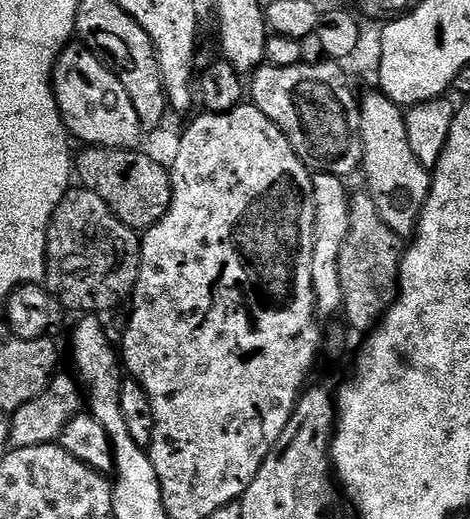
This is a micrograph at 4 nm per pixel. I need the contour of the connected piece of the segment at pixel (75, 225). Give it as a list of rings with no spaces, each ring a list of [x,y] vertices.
[[[72,188],[53,212],[47,229],[47,290],[63,305],[64,311],[80,310],[78,313],[83,316],[102,315],[102,310],[111,310],[123,301],[126,303],[134,295],[141,264],[140,245],[140,235],[130,230],[97,192]]]

